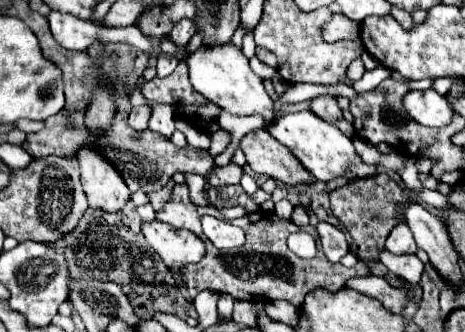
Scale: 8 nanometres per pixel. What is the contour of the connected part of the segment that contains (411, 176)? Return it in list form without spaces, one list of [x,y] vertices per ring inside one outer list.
[[[406,156],[406,162],[404,162],[404,168],[398,172],[400,178],[406,182],[406,186],[414,188],[414,190],[420,190],[422,184],[418,180],[418,168],[416,168],[416,160],[414,158],[408,158]]]

